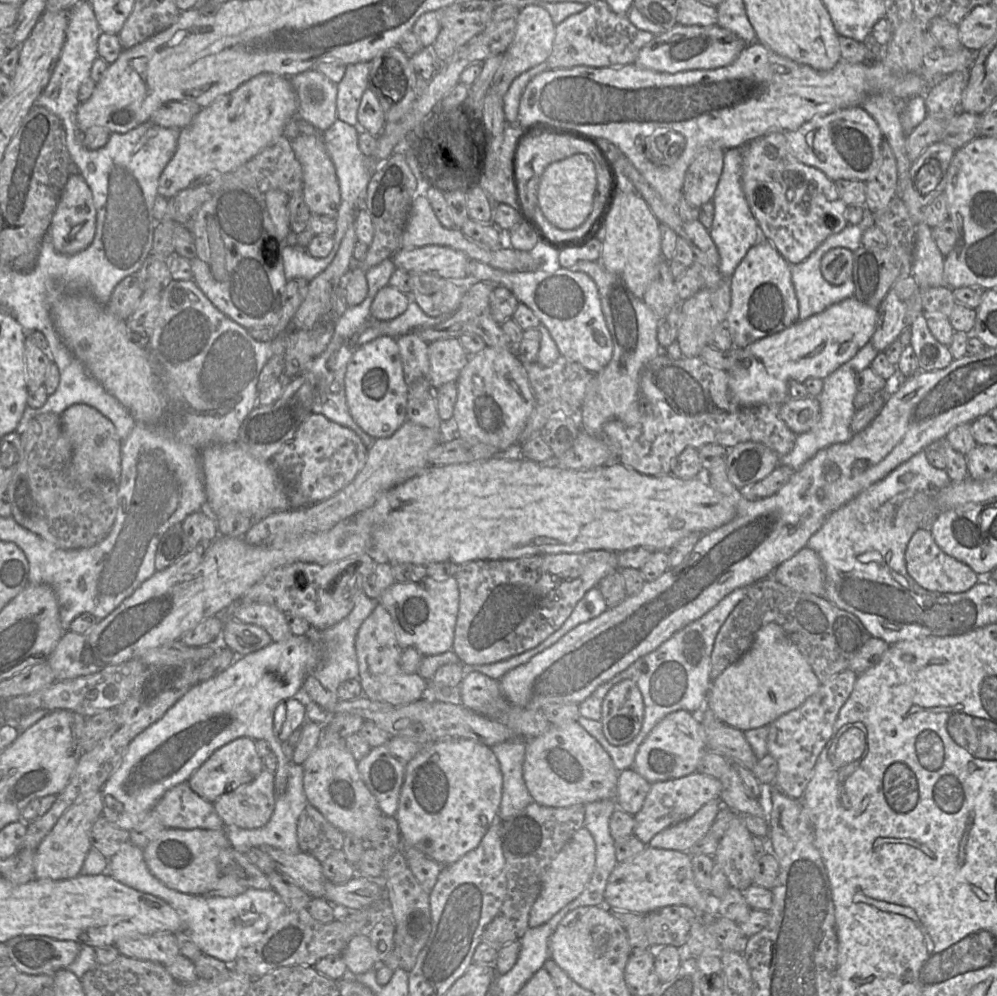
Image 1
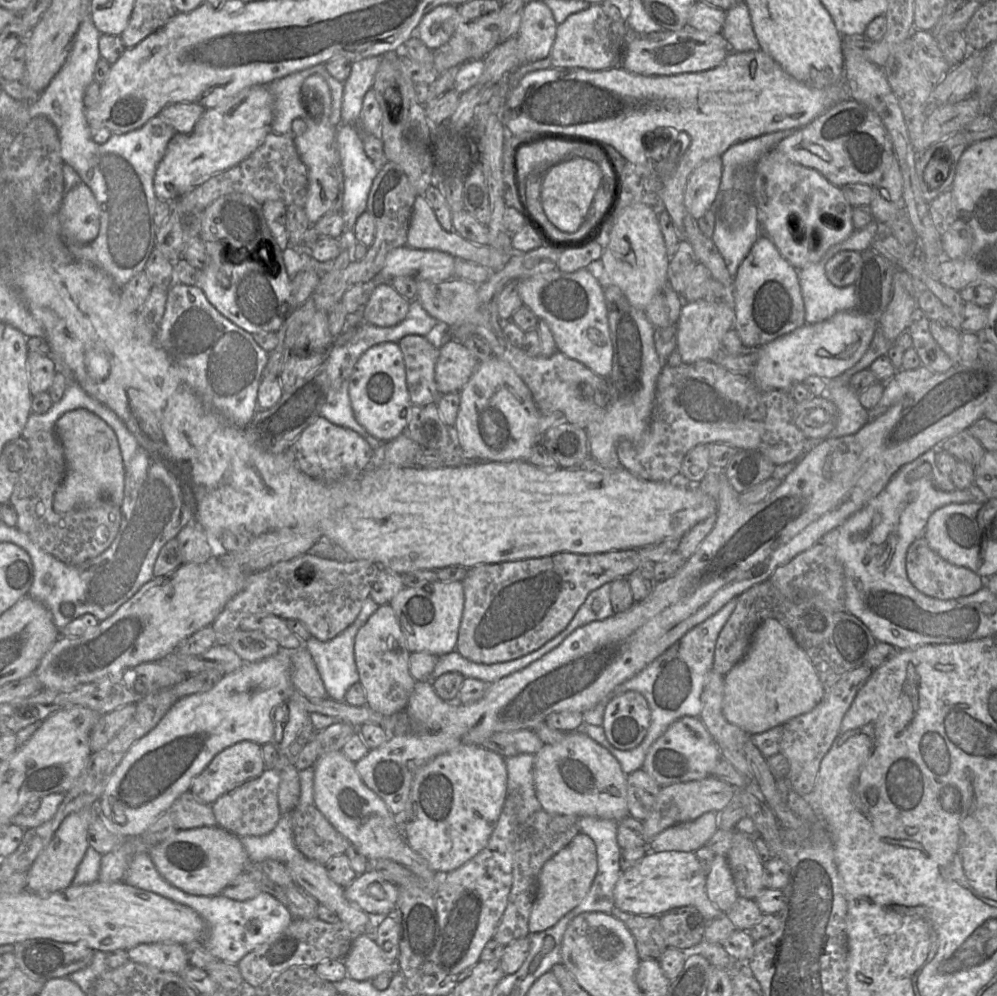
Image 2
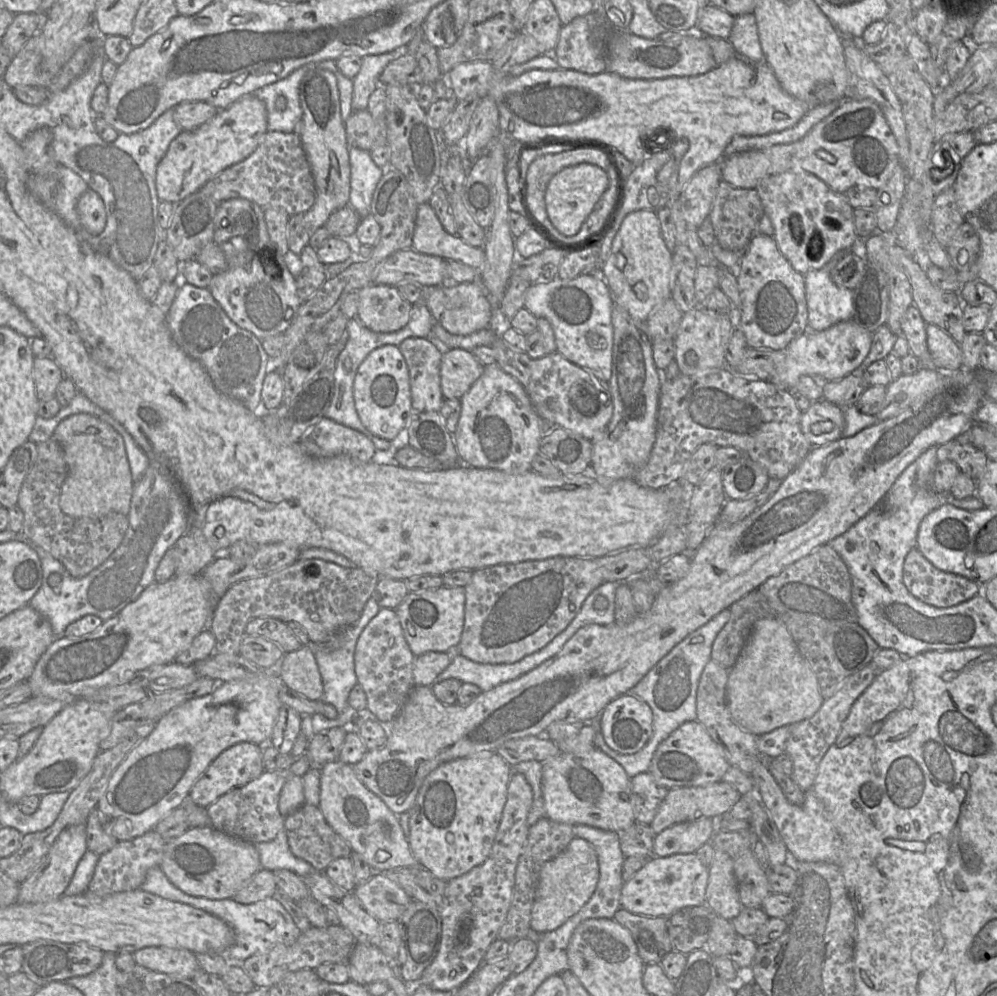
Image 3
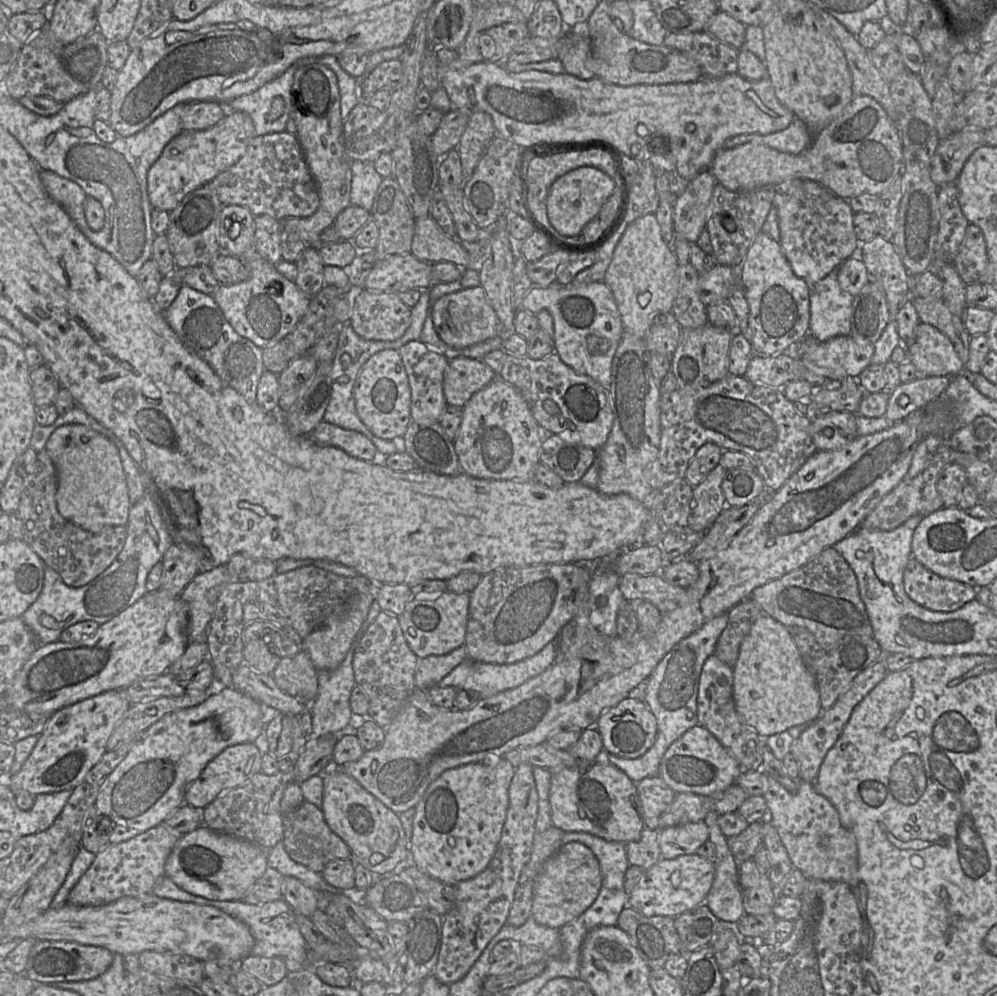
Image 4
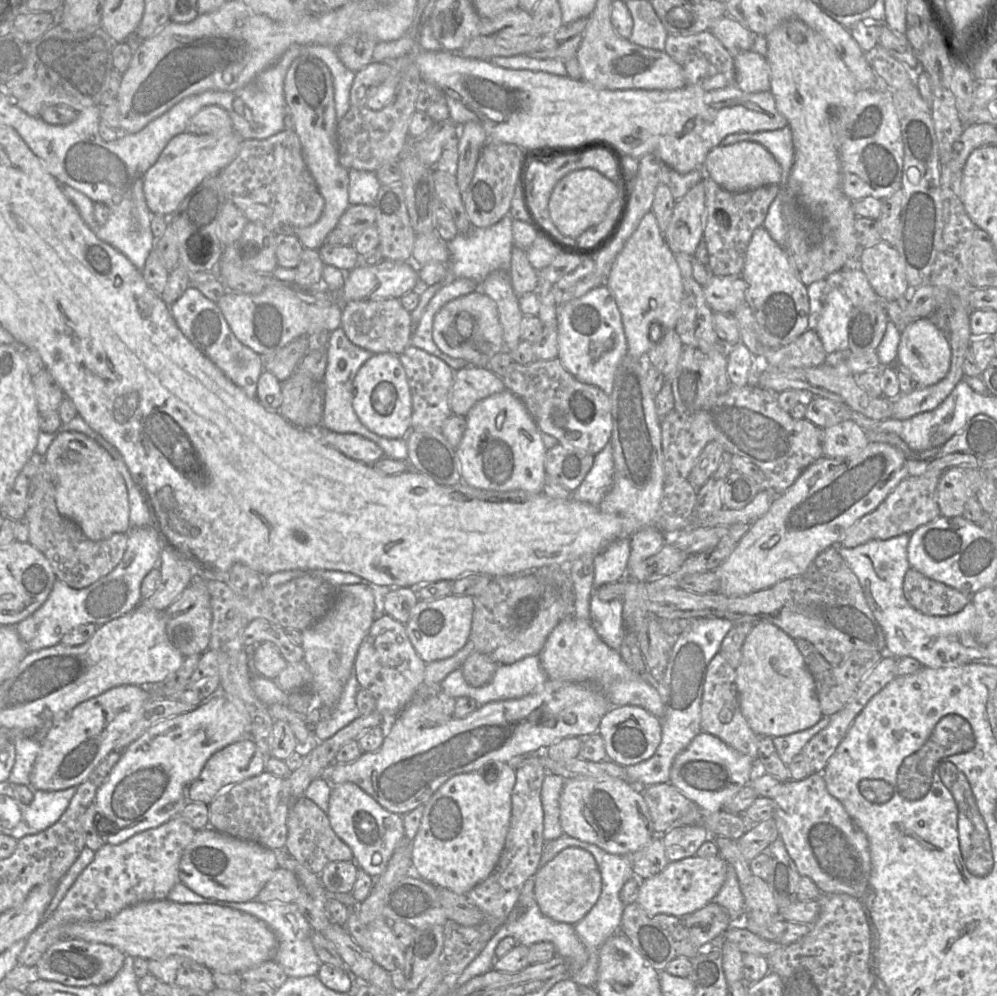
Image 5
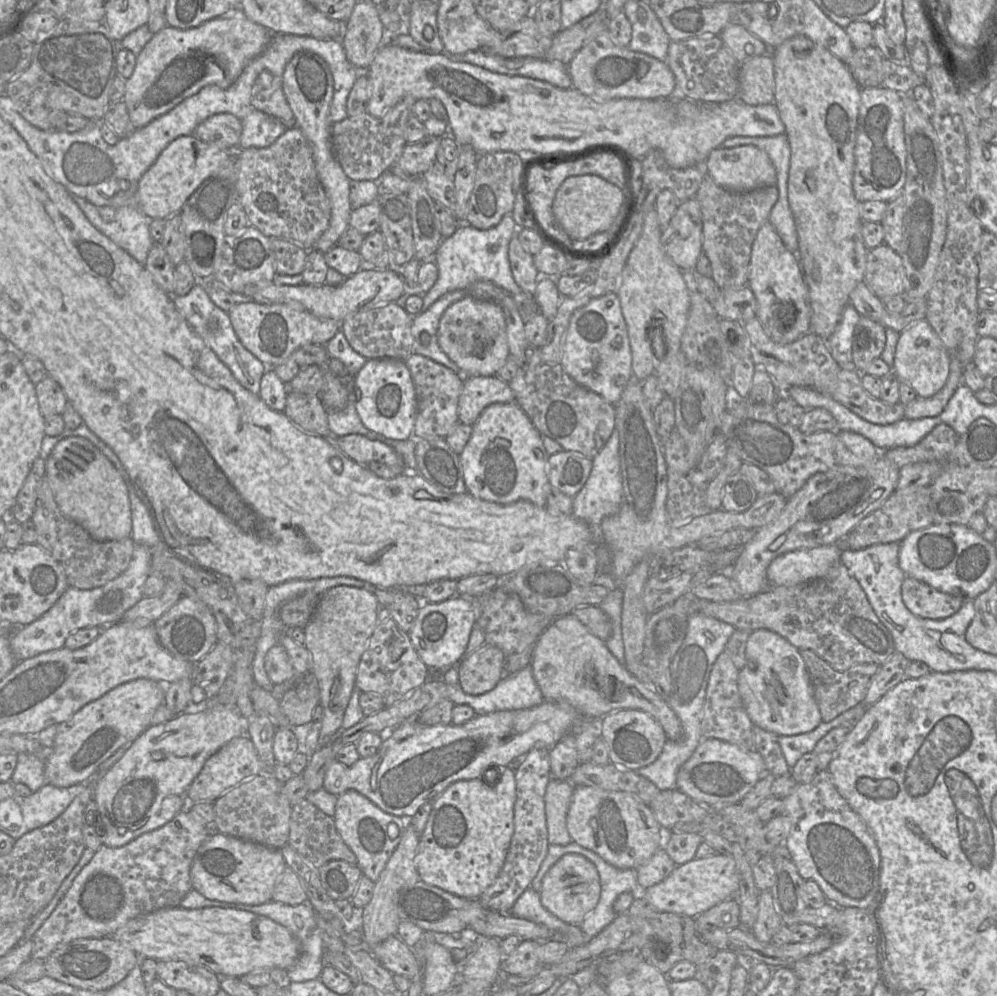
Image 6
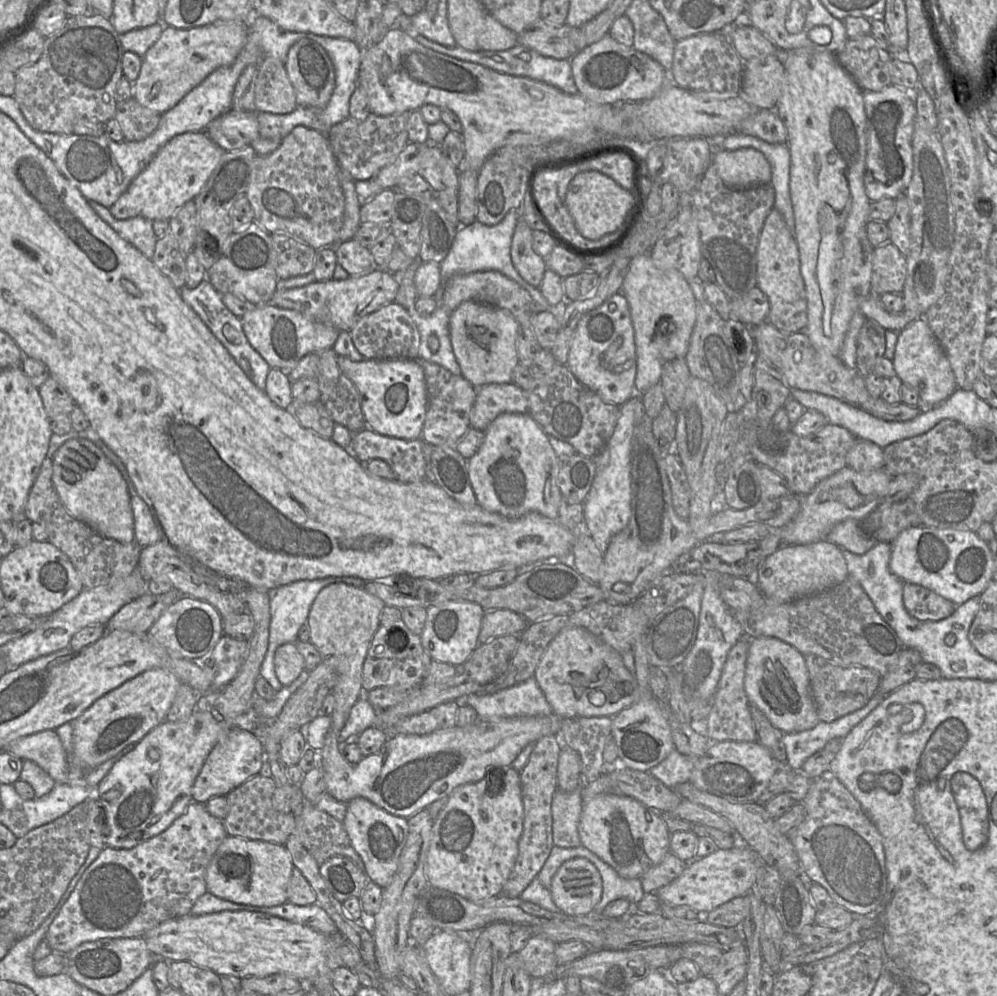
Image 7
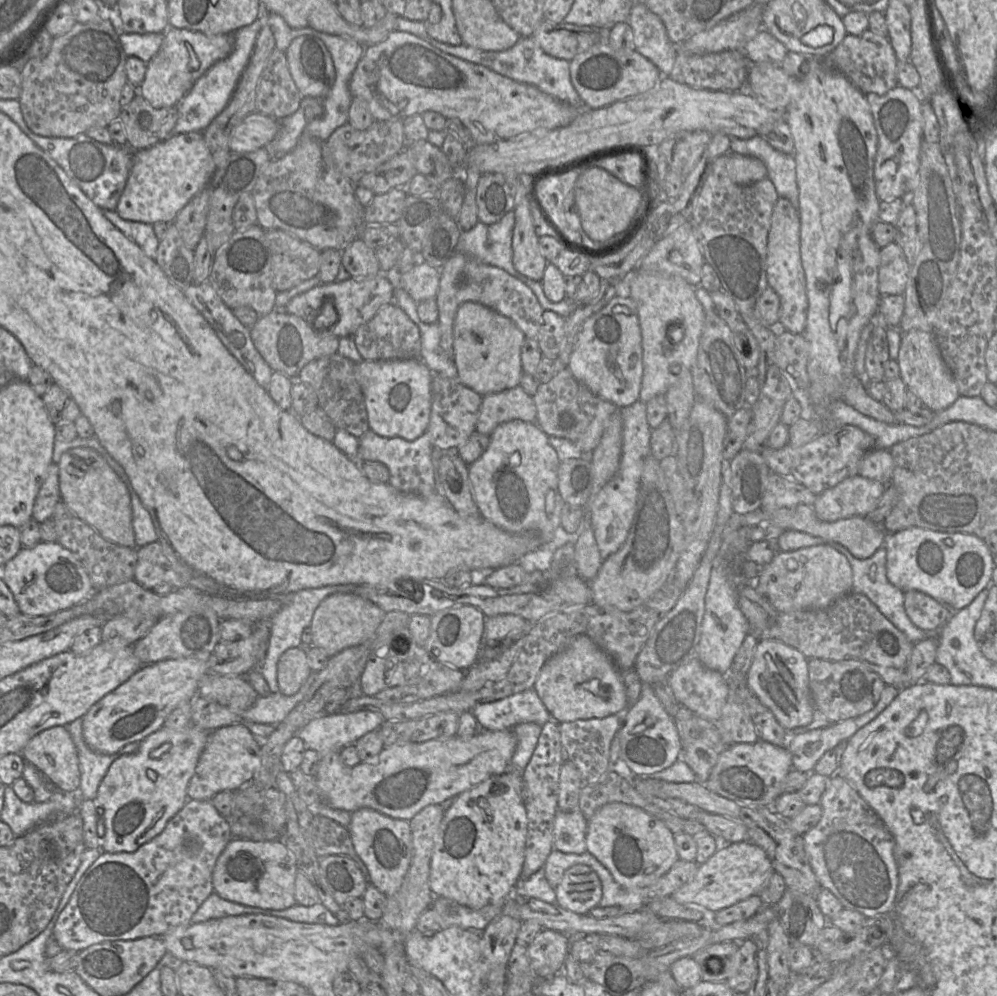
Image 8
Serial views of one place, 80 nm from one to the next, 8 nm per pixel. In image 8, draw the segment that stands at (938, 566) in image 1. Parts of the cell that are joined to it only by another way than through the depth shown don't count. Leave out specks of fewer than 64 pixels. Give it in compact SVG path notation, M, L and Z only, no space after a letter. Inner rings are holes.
M916 590L907 591L904 596L904 608L909 619L917 628L926 632L938 632L955 612L929 595Z

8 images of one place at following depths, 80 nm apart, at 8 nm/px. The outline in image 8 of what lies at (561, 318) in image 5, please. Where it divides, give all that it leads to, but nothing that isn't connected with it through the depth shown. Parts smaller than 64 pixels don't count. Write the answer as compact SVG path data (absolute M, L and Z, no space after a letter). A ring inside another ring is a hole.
M614 296L604 308L583 323L567 368L594 395L620 409L640 398L642 357L642 336L636 303L631 297ZM616 305L628 307L631 314L614 313L613 307Z

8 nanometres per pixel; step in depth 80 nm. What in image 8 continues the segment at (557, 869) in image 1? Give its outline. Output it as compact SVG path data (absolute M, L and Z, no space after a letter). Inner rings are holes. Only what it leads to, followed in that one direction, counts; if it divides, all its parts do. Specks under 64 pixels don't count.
M577 864L565 871L555 893L560 907L586 915L600 903L603 889L601 880L592 868Z

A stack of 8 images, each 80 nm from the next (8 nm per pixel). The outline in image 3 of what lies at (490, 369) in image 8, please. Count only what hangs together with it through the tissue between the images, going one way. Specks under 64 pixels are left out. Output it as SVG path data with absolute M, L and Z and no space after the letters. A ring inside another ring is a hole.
M479 281L459 283L454 287L436 285L423 288L423 300L433 318L447 332L453 335L468 335L492 324L493 308L488 300L488 294Z

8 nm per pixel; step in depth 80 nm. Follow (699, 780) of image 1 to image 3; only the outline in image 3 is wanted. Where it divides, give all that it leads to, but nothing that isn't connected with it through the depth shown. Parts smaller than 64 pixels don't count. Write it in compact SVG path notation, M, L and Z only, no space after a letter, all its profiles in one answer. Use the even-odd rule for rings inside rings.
M718 781L704 786L671 788L661 803L650 827L655 834L658 834L677 823L695 821L700 818L721 817L730 811L740 799L740 796L741 794L736 788L725 781Z

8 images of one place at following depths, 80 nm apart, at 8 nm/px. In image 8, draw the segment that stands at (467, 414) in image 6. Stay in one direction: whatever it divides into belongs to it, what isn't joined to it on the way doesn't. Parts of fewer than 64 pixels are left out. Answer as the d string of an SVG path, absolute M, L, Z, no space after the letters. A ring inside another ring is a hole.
M520 386L483 396L476 431L490 435L501 423L511 420L536 422L533 397Z

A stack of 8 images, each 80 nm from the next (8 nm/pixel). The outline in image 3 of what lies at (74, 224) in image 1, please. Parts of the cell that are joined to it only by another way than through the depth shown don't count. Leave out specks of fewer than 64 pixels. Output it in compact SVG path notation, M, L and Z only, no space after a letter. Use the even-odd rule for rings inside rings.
M87 189L79 198L76 211L81 225L92 235L101 233L106 224L104 203L99 195Z

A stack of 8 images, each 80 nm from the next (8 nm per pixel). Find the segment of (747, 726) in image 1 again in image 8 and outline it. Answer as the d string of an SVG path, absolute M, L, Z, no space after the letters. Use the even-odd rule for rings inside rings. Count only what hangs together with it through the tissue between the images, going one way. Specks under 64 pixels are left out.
M759 640L753 655L753 660L747 673L747 684L760 702L769 708L779 724L790 732L795 728L810 724L813 720L815 706L808 677L808 660L800 651L778 640Z

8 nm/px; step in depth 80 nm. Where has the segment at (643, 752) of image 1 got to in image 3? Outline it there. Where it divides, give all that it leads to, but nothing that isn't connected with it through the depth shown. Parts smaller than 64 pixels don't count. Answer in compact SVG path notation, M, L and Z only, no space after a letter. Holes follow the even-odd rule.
M694 720L683 723L659 744L653 755L649 772L660 785L671 789L704 786L723 781L722 778L730 766L722 747L712 739L698 720Z

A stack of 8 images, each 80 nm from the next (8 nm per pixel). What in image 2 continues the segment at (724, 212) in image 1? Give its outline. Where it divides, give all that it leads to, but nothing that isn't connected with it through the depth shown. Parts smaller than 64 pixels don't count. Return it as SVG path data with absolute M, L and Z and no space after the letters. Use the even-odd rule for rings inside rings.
M794 131L772 132L730 146L721 155L723 164L721 194L735 189L750 193L750 175L756 162ZM751 203L746 212L744 224L737 229L730 229L721 218L719 209L717 210L712 241L731 276L735 278L741 262L762 234L764 231L758 221L758 209L754 203Z

